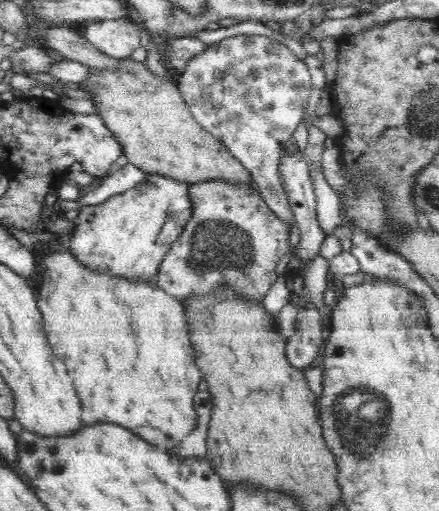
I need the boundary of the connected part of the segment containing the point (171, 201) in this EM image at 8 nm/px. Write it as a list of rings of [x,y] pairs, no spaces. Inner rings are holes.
[[[148,172],[144,183],[110,197],[101,205],[84,207],[78,213],[71,238],[65,243],[71,247],[70,251],[73,251],[73,255],[93,271],[153,281],[166,252],[178,239],[192,215],[193,201],[190,200],[189,187],[190,184],[182,183],[181,180],[170,179],[164,175],[158,175],[157,172]]]

